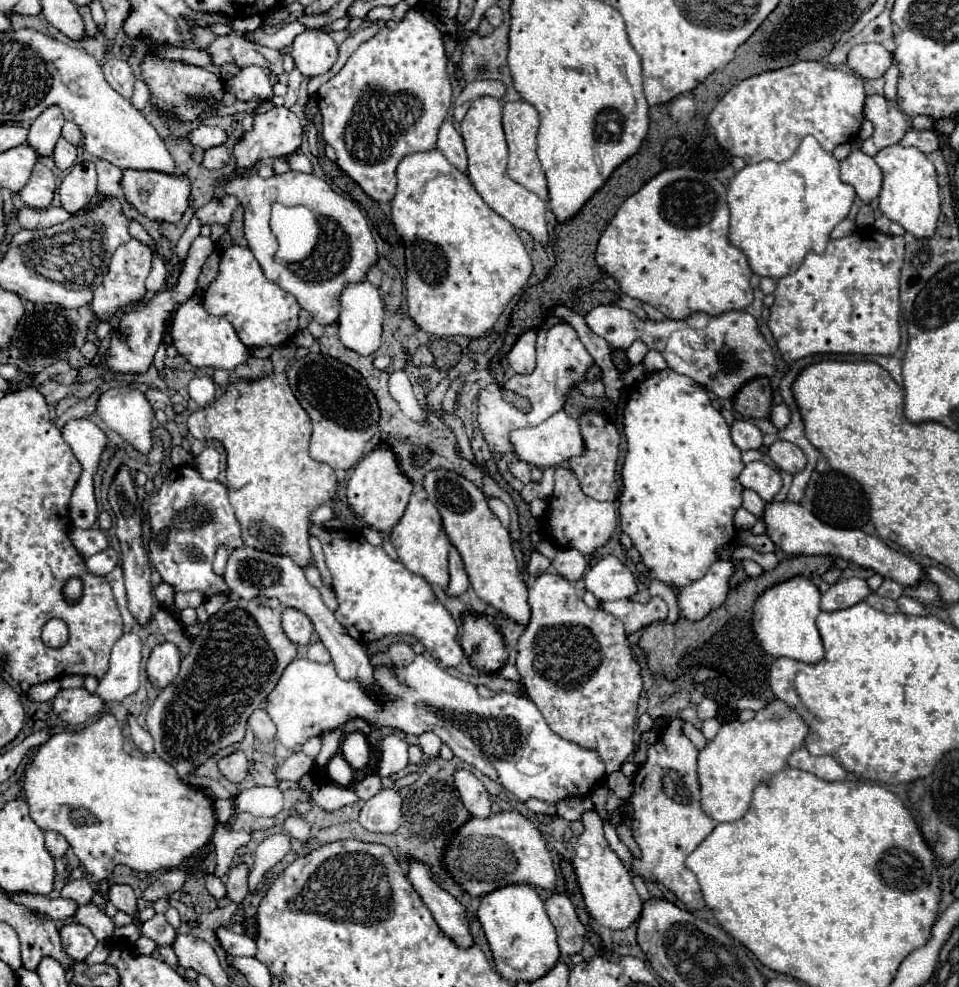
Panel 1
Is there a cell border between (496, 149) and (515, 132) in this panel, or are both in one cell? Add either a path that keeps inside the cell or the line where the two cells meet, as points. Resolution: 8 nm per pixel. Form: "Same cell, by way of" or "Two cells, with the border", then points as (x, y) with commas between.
Two cells, with the border (503, 103), (502, 124), (509, 150), (508, 176), (514, 182), (522, 184), (530, 192), (537, 194), (542, 200), (548, 201)

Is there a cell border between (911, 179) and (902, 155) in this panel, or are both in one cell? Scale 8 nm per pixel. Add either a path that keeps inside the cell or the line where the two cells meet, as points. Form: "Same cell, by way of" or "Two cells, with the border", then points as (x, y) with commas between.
Same cell, by way of (911, 157)

